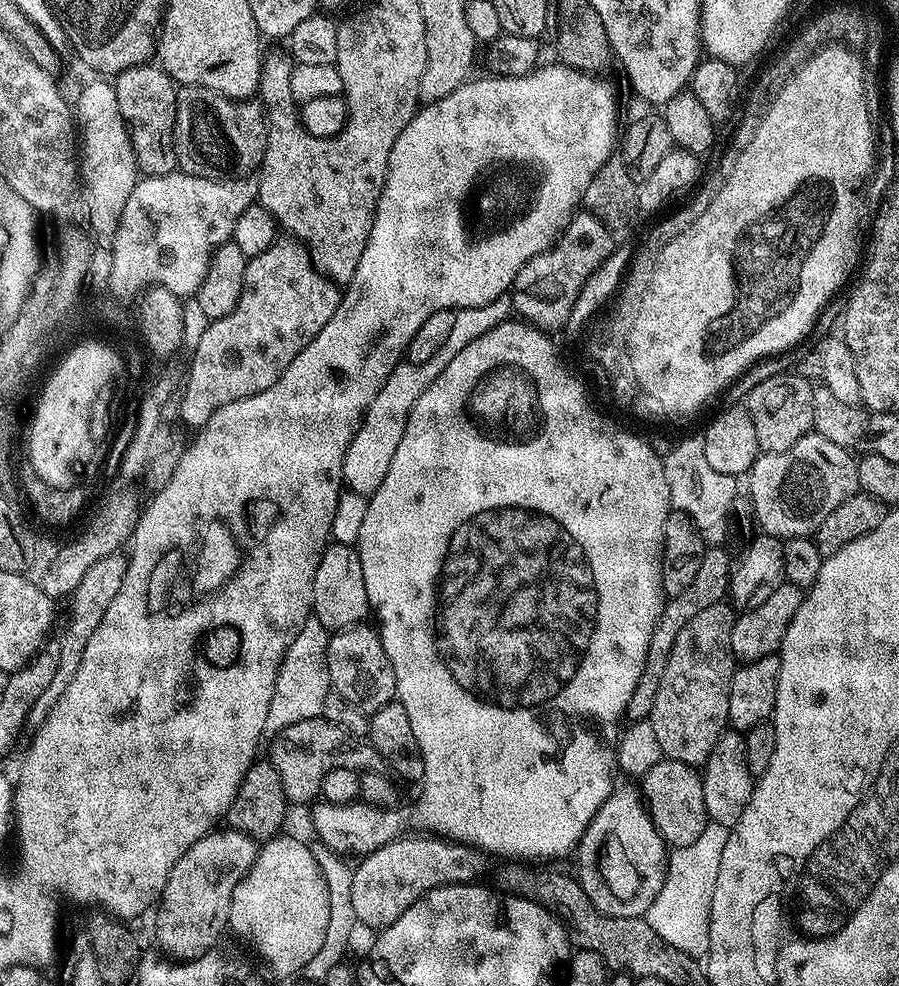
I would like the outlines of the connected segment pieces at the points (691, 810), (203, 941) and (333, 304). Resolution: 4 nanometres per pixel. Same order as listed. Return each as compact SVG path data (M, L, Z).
M662 759L658 762L658 766L650 766L650 770L639 781L638 788L658 834L669 849L690 846L690 842L695 842L702 835L702 830L706 830L710 822L706 810L706 798L702 794L701 773L695 767L677 760Z
M224 826L198 838L198 842L194 842L194 846L190 846L190 850L186 850L186 854L178 858L178 862L174 862L174 870L170 870L170 878L166 878L166 886L160 895L158 901L160 913L156 916L156 936L160 939L161 946L165 948L163 951L169 957L177 961L193 960L217 947L216 939L228 928L228 915L234 890L255 862L257 851L257 841L251 836L238 832L235 828Z
M278 238L270 247L262 250L262 254L251 257L246 266L246 274L242 278L241 294L236 305L222 318L211 321L206 334L202 334L202 338L198 341L198 346L191 349L190 356L192 356L192 361L188 364L188 377L182 380L182 391L178 396L180 399L178 419L181 425L188 430L190 428L192 428L191 430L199 430L203 428L206 422L210 422L210 418L215 412L222 410L222 406L230 406L230 402L238 402L242 398L250 398L254 394L262 394L262 390L274 386L274 382L278 382L278 378L282 378L286 366L290 366L290 362L294 362L294 358L298 358L300 351L318 334L318 330L322 330L322 326L326 326L326 322L330 322L330 318L334 318L334 310L338 310L341 295L341 289L337 285L317 272L312 265L312 260L308 257L307 247L295 238Z

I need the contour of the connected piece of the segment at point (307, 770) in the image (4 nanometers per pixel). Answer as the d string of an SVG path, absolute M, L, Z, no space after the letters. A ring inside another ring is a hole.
M317 718L306 722L294 722L286 730L275 735L270 759L278 778L282 778L282 790L293 804L307 805L320 796L322 778L335 768L345 768L355 772L382 772L386 765L382 754L367 739L351 736L344 728L329 720Z

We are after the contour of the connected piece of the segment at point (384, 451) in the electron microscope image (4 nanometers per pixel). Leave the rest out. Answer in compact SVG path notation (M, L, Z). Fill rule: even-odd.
M505 294L494 298L492 304L486 306L474 306L473 308L462 308L456 312L454 318L454 330L450 330L450 335L446 342L434 354L434 358L426 358L426 362L421 364L410 364L401 362L382 382L378 394L374 394L374 402L364 412L364 417L360 420L360 428L354 434L350 446L344 455L342 462L342 474L347 491L357 492L363 496L373 496L382 486L386 478L386 470L390 470L390 462L394 458L394 453L398 451L398 442L402 442L402 434L406 431L406 422L414 402L446 370L446 366L458 354L458 350L463 350L465 346L470 346L474 338L486 334L486 330L494 330L503 320L509 319L513 315L511 295Z

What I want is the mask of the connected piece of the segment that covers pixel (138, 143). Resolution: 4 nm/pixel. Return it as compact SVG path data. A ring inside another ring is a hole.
M152 62L135 64L114 78L118 110L128 130L136 167L144 176L161 176L177 171L176 151L172 145L176 121L177 85L163 68Z

